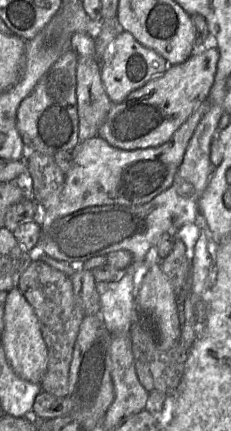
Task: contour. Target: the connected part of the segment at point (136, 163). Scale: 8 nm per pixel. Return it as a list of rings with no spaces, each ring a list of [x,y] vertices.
[[[203,101],[164,144],[135,150],[124,150],[96,136],[80,142],[73,150],[73,163],[65,175],[60,203],[55,208],[41,206],[42,228],[46,230],[56,219],[81,209],[102,205],[142,205],[168,189],[181,165],[188,143],[203,115],[209,109],[209,101]]]

